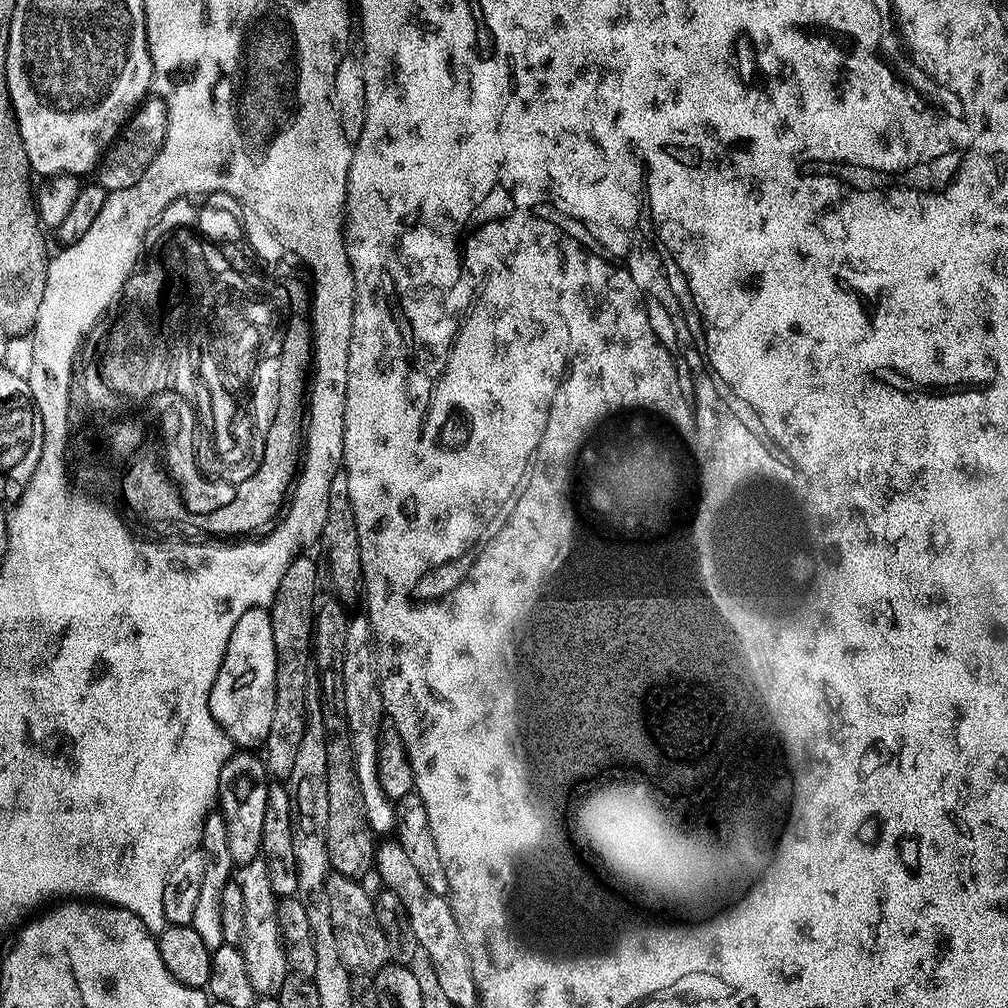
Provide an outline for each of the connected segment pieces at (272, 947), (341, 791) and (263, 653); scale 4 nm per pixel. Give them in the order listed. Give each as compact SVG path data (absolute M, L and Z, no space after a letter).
M257 858L243 865L238 872L238 883L245 898L245 934L242 939L242 951L246 958L246 970L250 973L250 982L254 985L257 997L279 997L282 982L290 974L288 950L284 947L284 938L280 934L278 920L278 893L272 884L267 859Z
M333 736L327 741L328 785L324 791L324 799L330 802L328 811L328 857L331 869L336 876L346 876L350 880L359 881L376 863L378 847L374 829L366 818L366 806L362 802L362 790L356 785L356 767L352 761L352 740L347 736Z
M267 607L251 608L246 610L246 614L242 614L242 618L238 618L234 630L230 630L230 642L226 646L226 654L218 670L218 678L214 678L214 686L210 690L210 710L225 734L232 739L233 745L244 750L252 750L263 745L268 739L270 724L274 722L275 693L276 655L274 654L272 613Z

